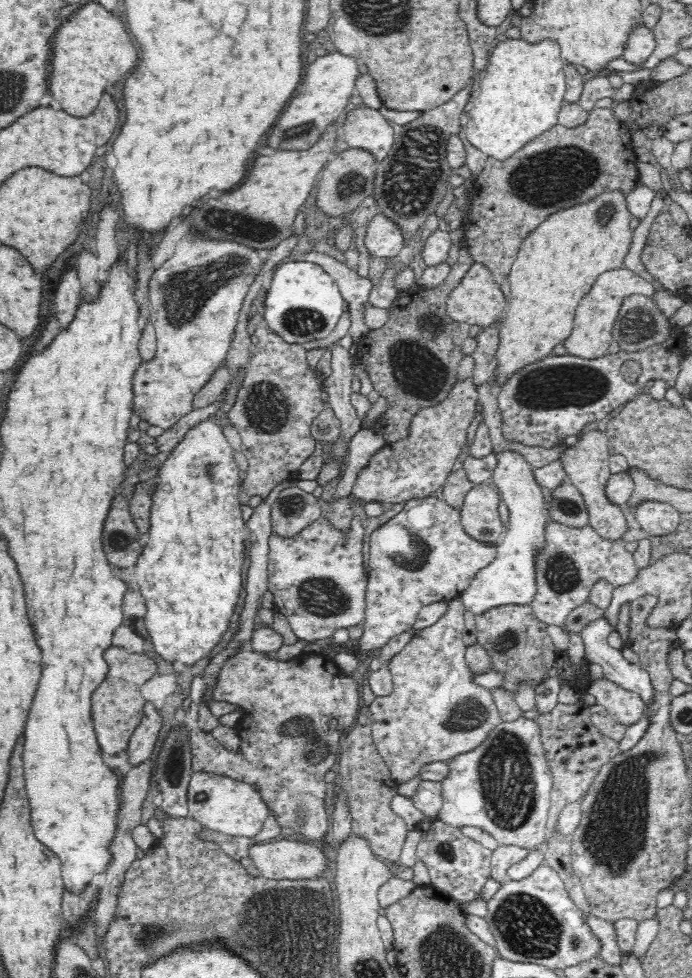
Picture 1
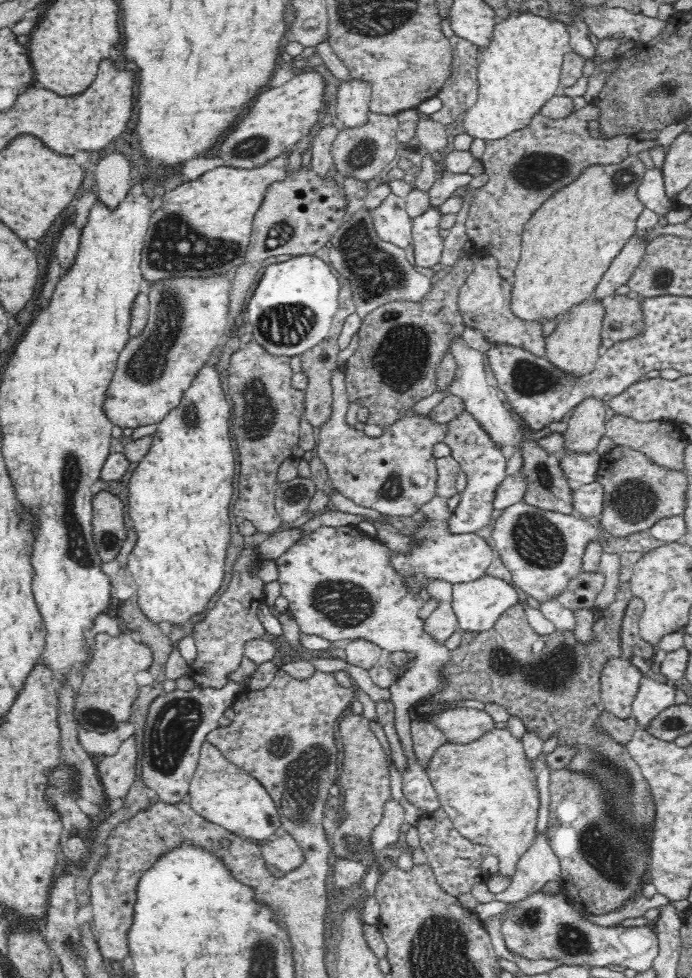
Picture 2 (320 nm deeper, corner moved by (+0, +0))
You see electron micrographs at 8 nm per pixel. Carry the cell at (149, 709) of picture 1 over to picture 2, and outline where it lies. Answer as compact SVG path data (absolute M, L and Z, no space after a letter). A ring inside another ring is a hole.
M136 734L128 736L119 746L116 754L103 757L103 760L97 765L102 786L109 801L116 798L124 799L130 786L136 780L136 766L138 766L136 738Z

